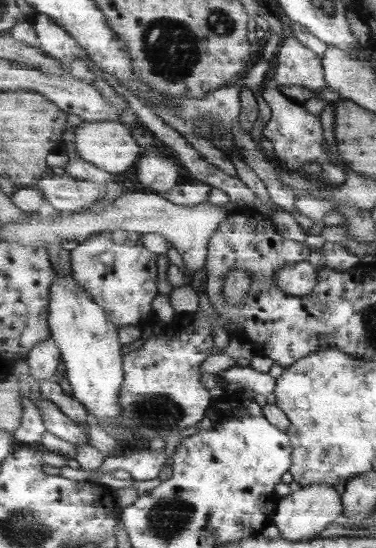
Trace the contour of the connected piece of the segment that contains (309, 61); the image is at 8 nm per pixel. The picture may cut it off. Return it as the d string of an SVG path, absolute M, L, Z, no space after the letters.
M289 32L288 36L282 38L279 47L279 66L274 79L280 87L300 85L316 93L320 92L329 86L323 60Z

